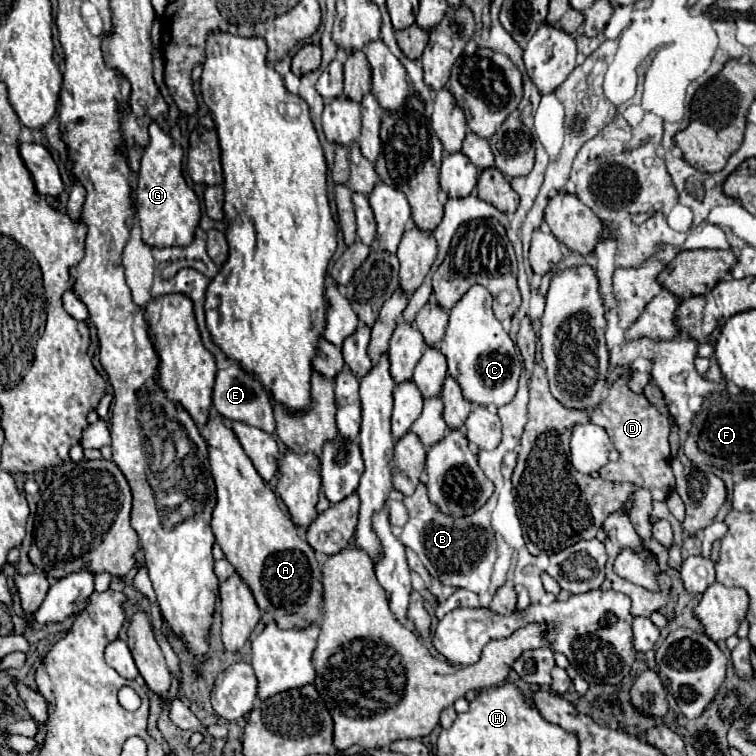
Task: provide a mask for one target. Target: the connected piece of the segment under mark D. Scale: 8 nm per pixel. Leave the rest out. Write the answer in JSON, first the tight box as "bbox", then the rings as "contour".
{"bbox":[591,374,675,500],"contour":[[[621,374],[611,386],[607,400],[601,402],[593,414],[591,422],[603,426],[611,438],[611,444],[619,450],[617,462],[607,462],[599,476],[605,480],[621,480],[621,482],[635,482],[647,488],[653,494],[653,500],[665,500],[669,492],[675,488],[675,476],[669,464],[669,432],[671,420],[669,416],[661,414],[643,394],[635,394],[629,388],[629,376]]]}

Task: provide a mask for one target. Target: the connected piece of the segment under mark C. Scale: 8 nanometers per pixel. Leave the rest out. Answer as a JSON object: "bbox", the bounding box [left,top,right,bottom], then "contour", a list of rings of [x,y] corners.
{"bbox":[439,286,523,408],"contour":[[[473,286],[451,308],[451,312],[449,312],[449,326],[447,326],[445,338],[439,342],[439,350],[447,358],[449,376],[455,376],[455,380],[459,382],[459,386],[463,390],[465,400],[469,400],[473,404],[483,404],[483,406],[495,406],[495,408],[499,408],[499,406],[503,406],[503,404],[513,400],[513,396],[517,392],[517,382],[519,382],[519,374],[521,374],[523,362],[517,356],[513,340],[509,338],[507,332],[503,332],[501,322],[491,312],[491,294],[487,292],[487,288]]]}

